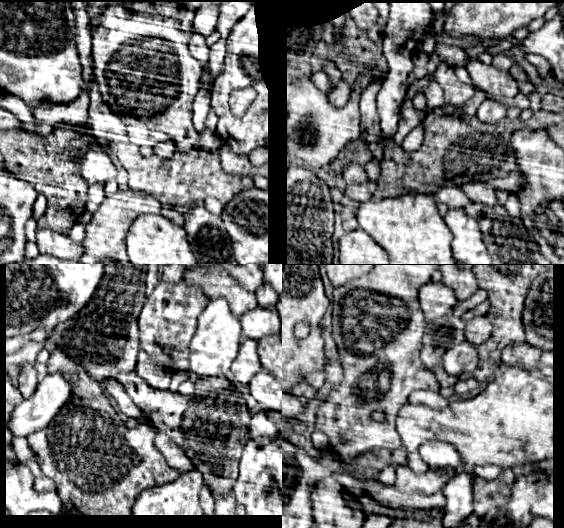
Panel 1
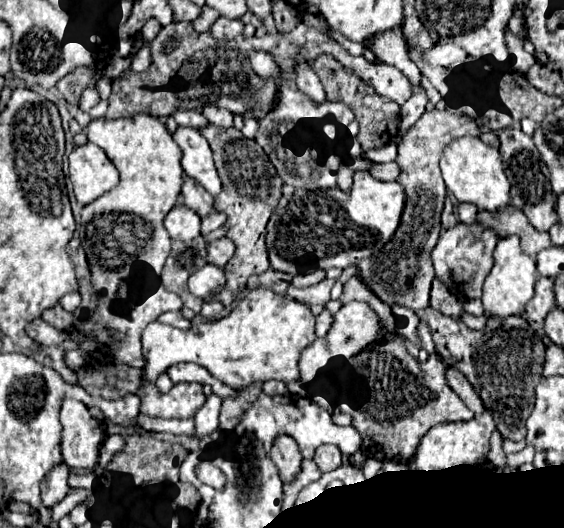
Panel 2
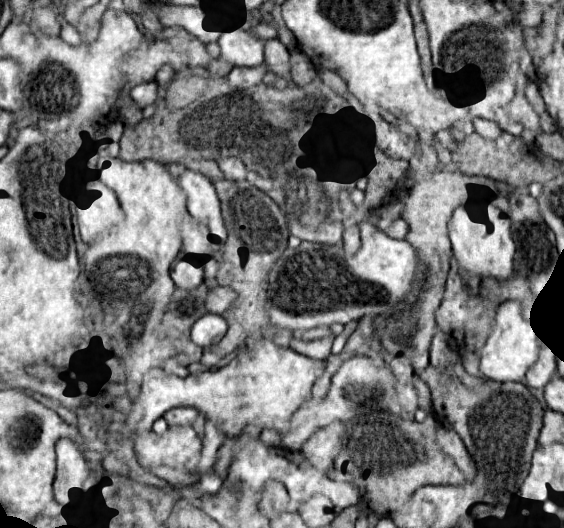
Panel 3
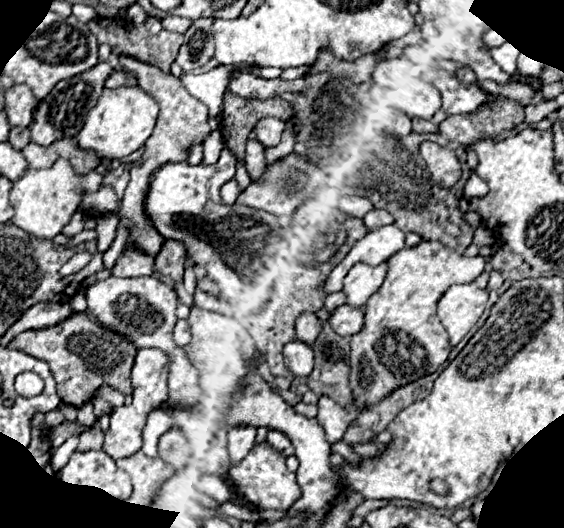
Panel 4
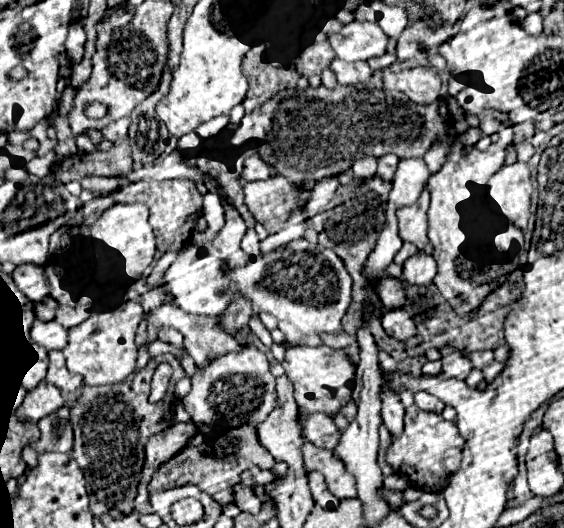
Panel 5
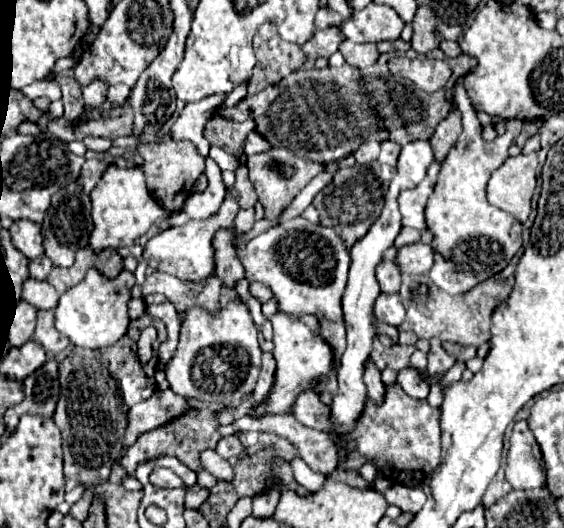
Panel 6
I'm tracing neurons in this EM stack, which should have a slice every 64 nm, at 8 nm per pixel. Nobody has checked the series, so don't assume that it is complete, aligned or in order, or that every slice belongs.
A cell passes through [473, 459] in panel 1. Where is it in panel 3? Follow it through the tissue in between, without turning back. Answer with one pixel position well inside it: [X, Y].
[263, 386]

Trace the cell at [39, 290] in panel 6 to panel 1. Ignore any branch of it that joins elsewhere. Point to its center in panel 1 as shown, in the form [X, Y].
[258, 323]

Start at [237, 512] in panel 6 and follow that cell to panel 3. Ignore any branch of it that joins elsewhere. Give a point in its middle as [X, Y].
[346, 521]

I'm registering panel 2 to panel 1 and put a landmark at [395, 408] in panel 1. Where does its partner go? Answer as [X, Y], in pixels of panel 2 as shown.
[142, 329]

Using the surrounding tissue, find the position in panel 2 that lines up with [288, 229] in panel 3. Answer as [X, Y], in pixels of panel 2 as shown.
[281, 177]

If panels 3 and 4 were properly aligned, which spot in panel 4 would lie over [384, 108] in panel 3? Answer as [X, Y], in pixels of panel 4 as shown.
[272, 58]

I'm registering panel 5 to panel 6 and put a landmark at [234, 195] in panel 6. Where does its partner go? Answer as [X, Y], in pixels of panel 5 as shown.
[235, 223]

